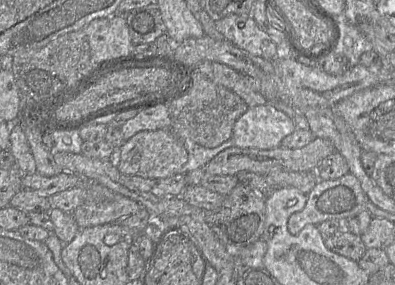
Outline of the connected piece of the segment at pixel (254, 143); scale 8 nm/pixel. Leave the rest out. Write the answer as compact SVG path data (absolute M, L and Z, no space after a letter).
M267 103L249 107L235 122L231 138L235 147L269 150L280 147L282 139L294 132L295 129L294 120L290 116Z

